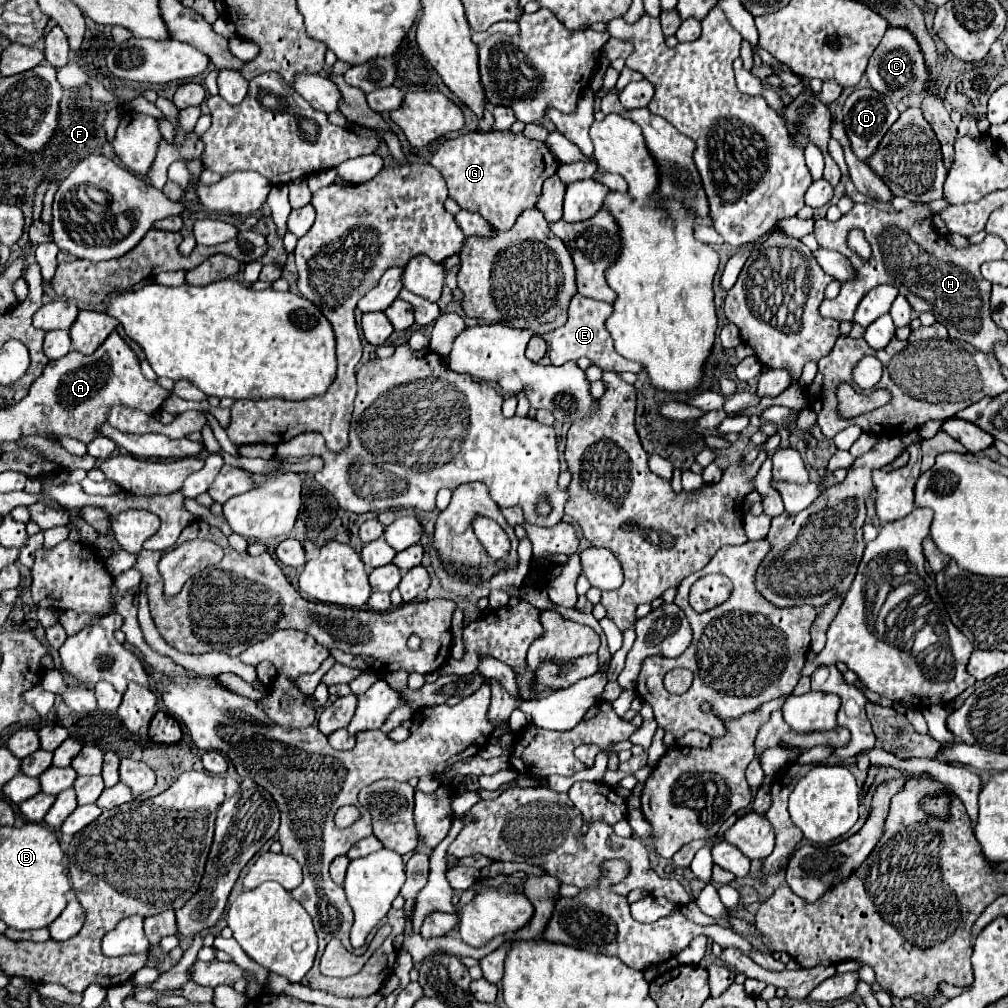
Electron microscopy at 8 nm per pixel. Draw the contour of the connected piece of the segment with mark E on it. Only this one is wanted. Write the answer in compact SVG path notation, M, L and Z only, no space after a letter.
M575 294L569 302L567 308L567 322L563 326L559 326L553 332L543 334L543 340L549 344L549 358L551 364L561 366L565 362L571 360L579 360L581 356L589 358L595 366L603 368L603 370L613 370L613 372L635 372L639 374L643 370L643 366L639 366L639 362L631 362L627 358L623 358L621 354L617 354L611 336L605 330L605 318L611 314L611 306L607 302L599 302L593 298L585 298L581 294Z

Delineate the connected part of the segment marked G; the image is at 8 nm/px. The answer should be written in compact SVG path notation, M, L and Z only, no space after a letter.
M469 132L445 140L429 160L447 182L449 196L465 210L481 214L495 230L513 228L519 214L533 208L541 196L543 180L553 176L559 162L545 142L511 132Z

